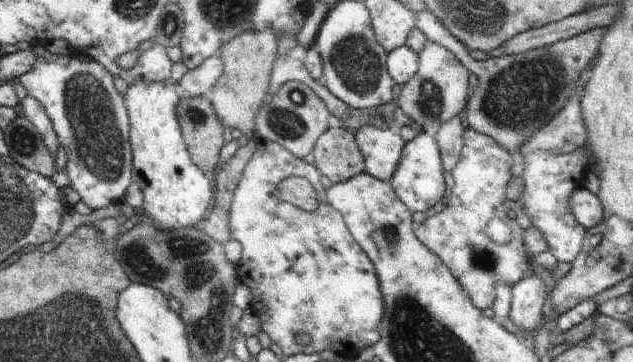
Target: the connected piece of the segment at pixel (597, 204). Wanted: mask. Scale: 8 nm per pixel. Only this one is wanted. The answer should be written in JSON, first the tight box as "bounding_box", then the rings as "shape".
{"bounding_box":[571,187,604,230],"shape":[[[587,187],[577,189],[571,196],[571,212],[586,230],[599,225],[604,218],[600,199]]]}

